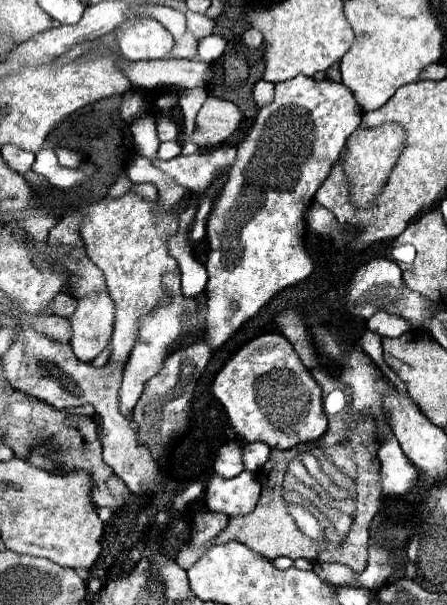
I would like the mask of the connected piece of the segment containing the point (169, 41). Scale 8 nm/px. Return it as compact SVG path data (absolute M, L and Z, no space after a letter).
M129 19L115 33L121 55L129 61L163 59L175 45L173 35L155 19Z

